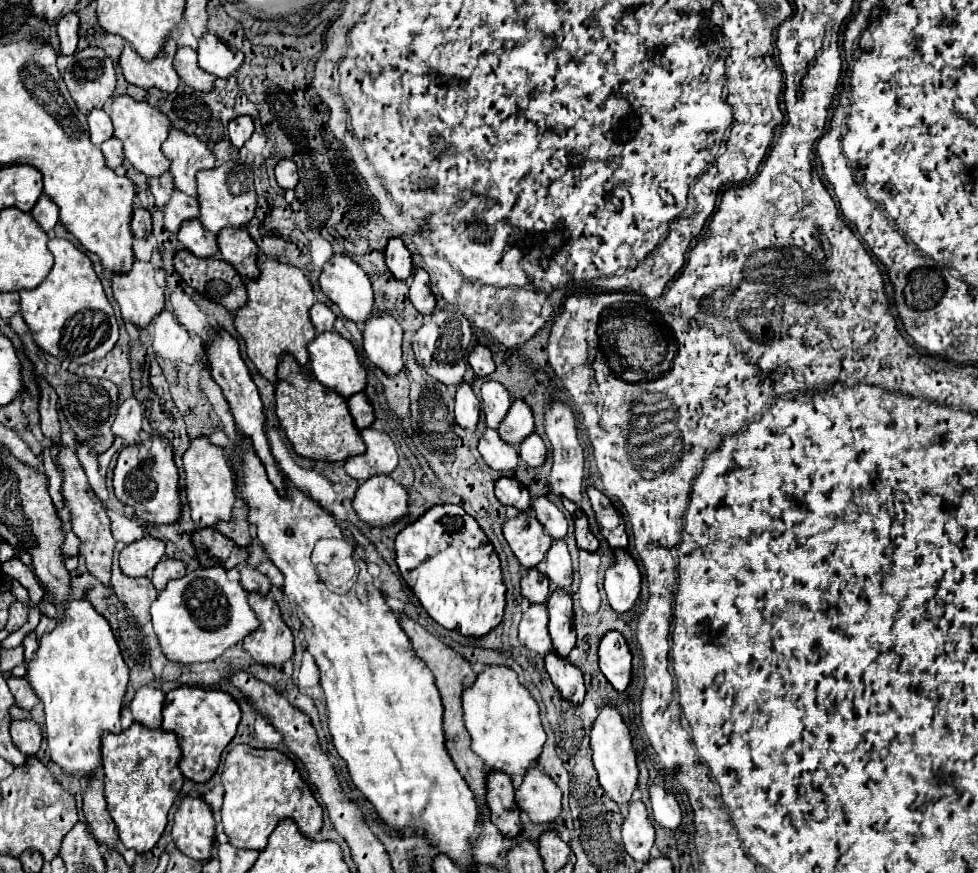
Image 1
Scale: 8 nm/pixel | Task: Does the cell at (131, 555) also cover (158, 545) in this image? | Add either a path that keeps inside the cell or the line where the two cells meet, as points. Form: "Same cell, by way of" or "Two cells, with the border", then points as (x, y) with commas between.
Same cell, by way of (144, 552)

